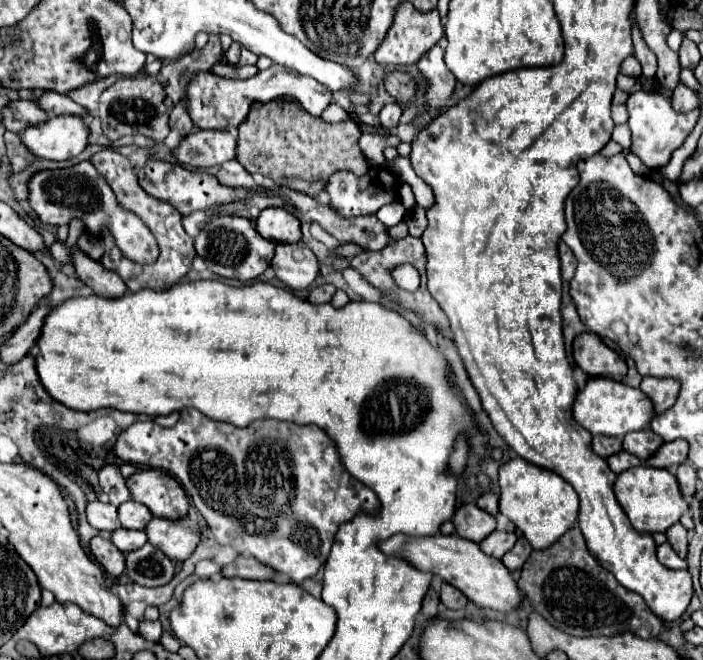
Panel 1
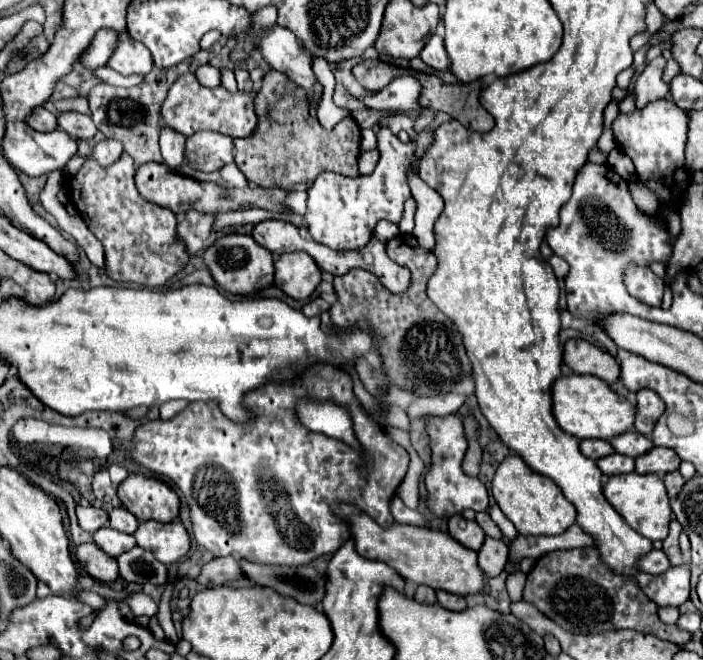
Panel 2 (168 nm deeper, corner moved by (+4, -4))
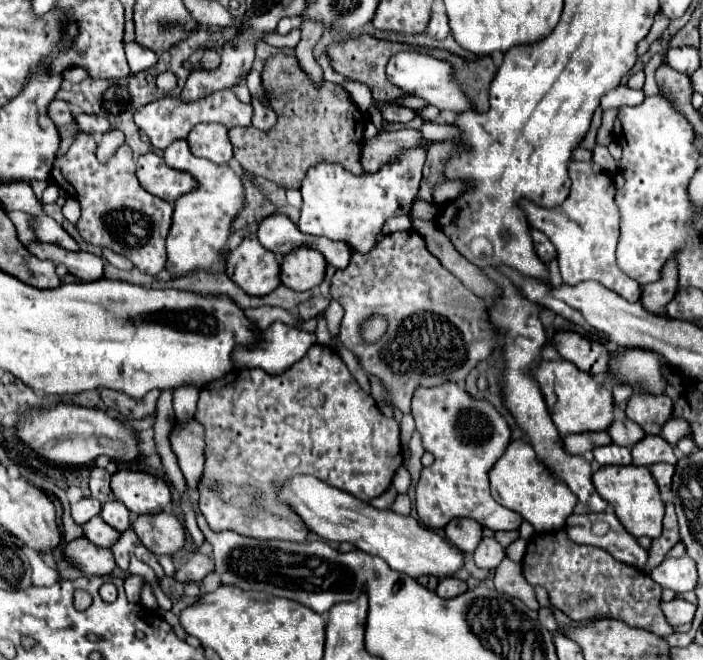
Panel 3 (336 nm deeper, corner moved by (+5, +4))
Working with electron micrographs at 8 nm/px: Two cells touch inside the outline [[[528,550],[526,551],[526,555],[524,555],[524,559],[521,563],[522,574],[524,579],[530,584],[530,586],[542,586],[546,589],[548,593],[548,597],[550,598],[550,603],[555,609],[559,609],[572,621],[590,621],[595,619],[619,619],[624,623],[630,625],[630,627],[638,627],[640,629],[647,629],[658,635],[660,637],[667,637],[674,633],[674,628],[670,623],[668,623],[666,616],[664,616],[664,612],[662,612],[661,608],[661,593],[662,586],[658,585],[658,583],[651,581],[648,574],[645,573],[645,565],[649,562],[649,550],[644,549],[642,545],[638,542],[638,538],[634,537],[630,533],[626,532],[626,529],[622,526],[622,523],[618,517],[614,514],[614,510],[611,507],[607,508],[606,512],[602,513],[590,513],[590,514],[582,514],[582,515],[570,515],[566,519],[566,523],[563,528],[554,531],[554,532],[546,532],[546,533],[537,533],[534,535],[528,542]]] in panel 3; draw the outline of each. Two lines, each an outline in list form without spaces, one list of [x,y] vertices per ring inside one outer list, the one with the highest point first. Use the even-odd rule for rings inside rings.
[[[608,507],[607,511],[602,513],[570,515],[566,519],[563,529],[568,539],[576,542],[577,545],[592,545],[604,549],[617,561],[621,561],[625,565],[631,565],[635,569],[645,570],[645,565],[649,562],[649,550],[640,545],[638,538],[626,532],[611,507]]]
[[[563,528],[546,533],[537,533],[528,542],[528,550],[521,563],[522,574],[530,586],[542,586],[546,589],[550,603],[559,609],[572,621],[590,621],[595,619],[619,619],[630,627],[647,629],[660,637],[674,633],[674,628],[668,623],[661,608],[662,586],[651,581],[645,570],[635,569],[631,565],[622,564],[610,553],[592,545],[577,545],[570,541]]]

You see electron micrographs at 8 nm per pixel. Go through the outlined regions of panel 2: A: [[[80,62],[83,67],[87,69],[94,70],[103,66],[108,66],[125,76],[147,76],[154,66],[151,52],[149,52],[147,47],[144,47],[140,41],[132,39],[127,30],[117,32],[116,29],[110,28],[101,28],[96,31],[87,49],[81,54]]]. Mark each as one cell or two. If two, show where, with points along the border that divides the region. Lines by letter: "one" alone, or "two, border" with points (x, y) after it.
A: two, border (119, 32), (115, 49), (108, 58), (107, 65)

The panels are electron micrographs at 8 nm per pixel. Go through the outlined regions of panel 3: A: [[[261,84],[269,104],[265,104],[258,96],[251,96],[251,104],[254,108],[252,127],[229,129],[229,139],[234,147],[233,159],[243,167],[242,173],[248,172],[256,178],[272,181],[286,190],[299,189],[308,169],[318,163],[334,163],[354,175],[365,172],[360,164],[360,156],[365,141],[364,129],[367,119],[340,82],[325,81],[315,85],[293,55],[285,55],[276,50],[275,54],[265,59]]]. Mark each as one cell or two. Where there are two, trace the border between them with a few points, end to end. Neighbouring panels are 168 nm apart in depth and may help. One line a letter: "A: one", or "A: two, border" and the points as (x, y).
A: two, border (269, 104), (276, 115), (275, 122), (268, 129), (252, 127)

